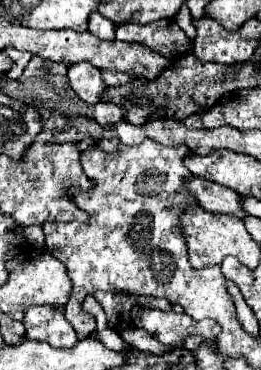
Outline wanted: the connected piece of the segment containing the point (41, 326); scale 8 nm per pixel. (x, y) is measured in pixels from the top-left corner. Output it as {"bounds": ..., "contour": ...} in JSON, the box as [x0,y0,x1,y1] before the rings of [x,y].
{"bounds":[23,305,79,347],"contour":[[[37,305],[29,307],[23,319],[25,337],[33,341],[45,341],[51,347],[73,347],[79,337],[63,315],[63,307]]]}

